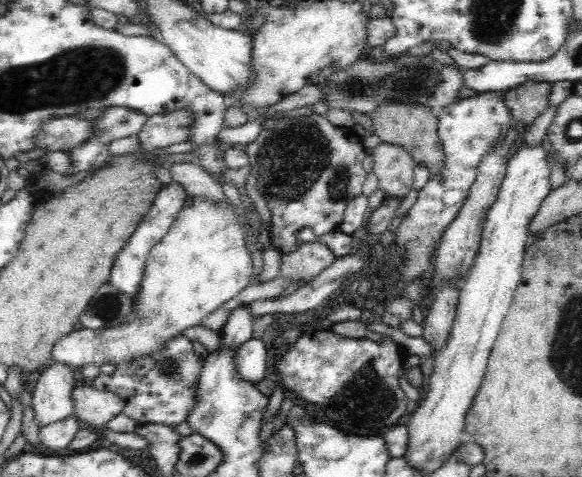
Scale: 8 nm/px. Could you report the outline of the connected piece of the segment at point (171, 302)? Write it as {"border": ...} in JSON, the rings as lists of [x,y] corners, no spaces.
{"border":[[[189,197],[178,212],[168,234],[154,246],[148,255],[143,271],[140,290],[134,298],[133,308],[126,314],[126,320],[120,325],[98,330],[80,329],[68,334],[56,343],[52,350],[52,360],[62,361],[75,370],[83,365],[120,366],[134,360],[152,356],[174,338],[184,335],[189,328],[202,325],[204,318],[218,310],[252,283],[253,265],[244,248],[243,234],[229,201],[208,202],[205,198]]]}

